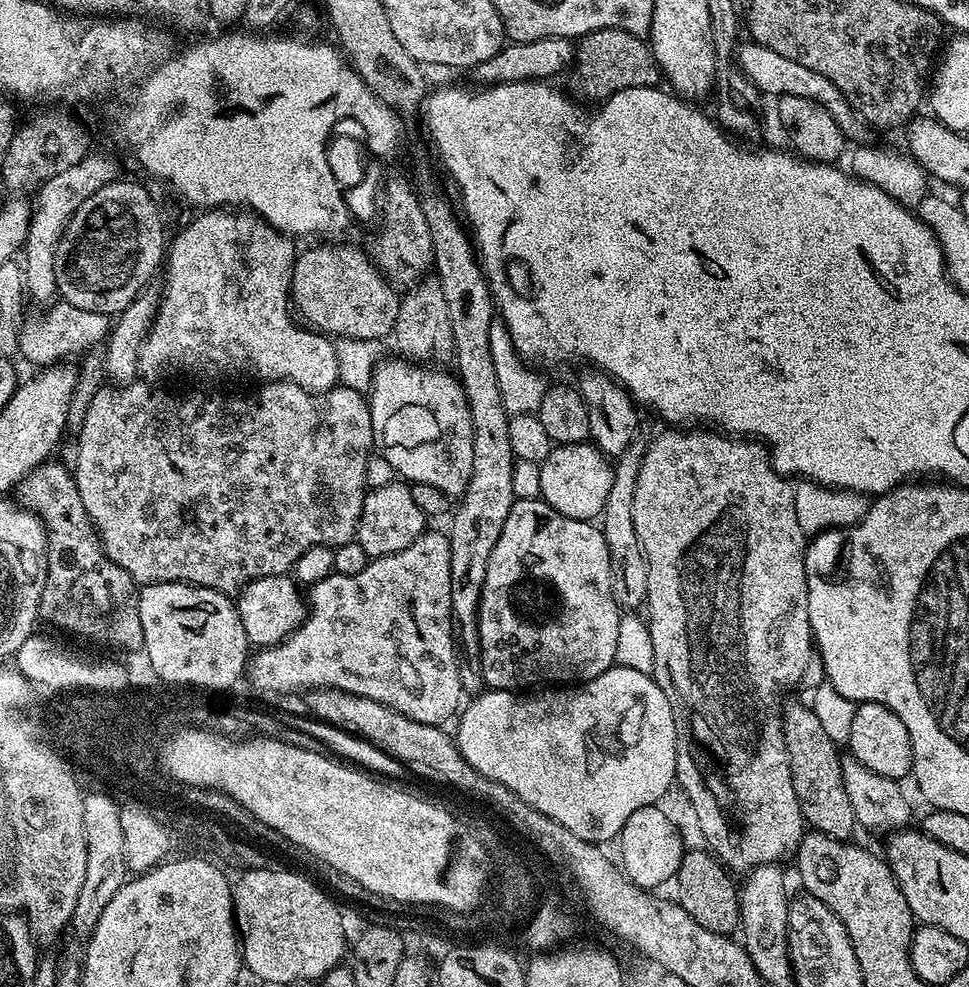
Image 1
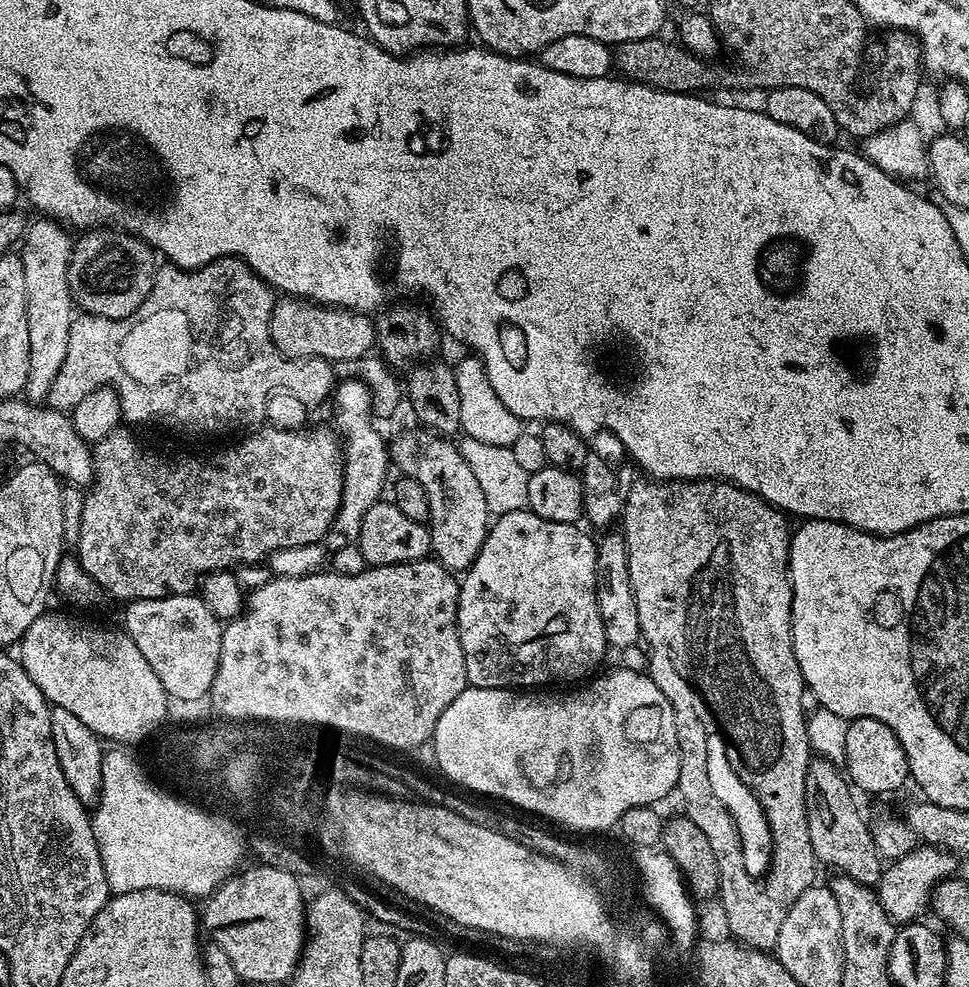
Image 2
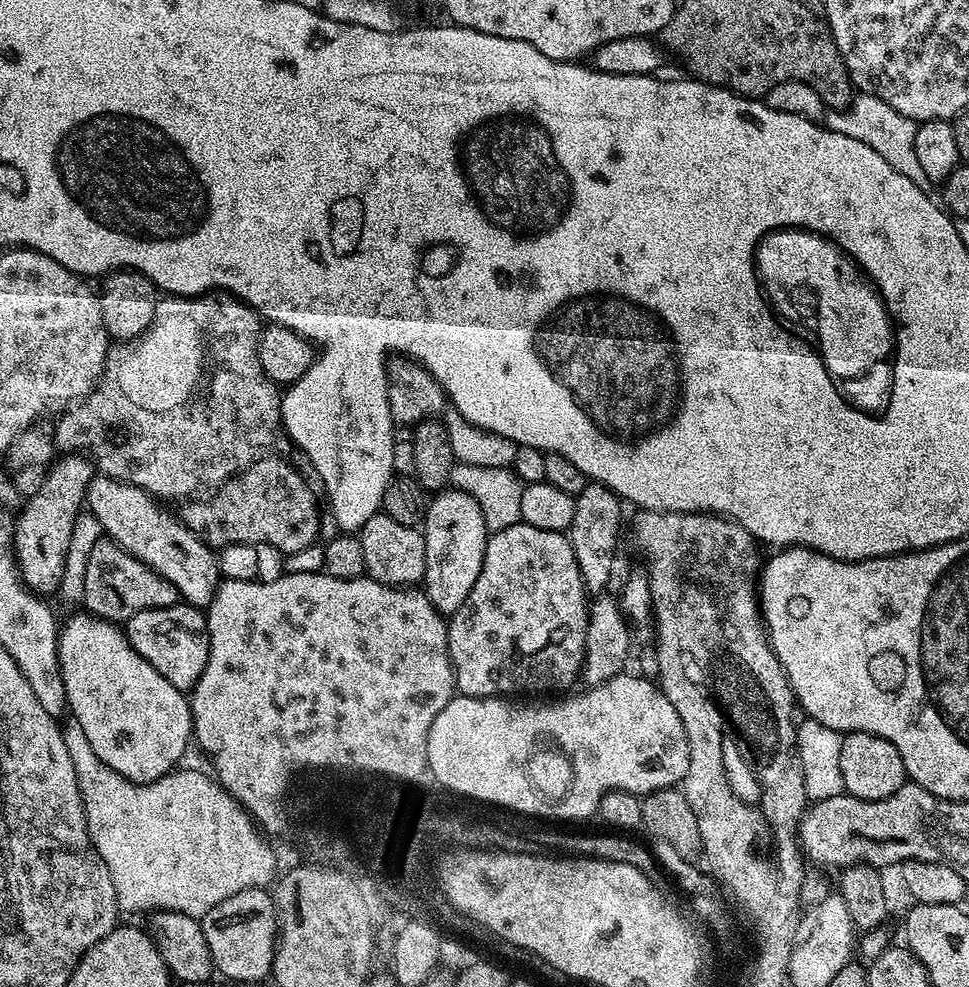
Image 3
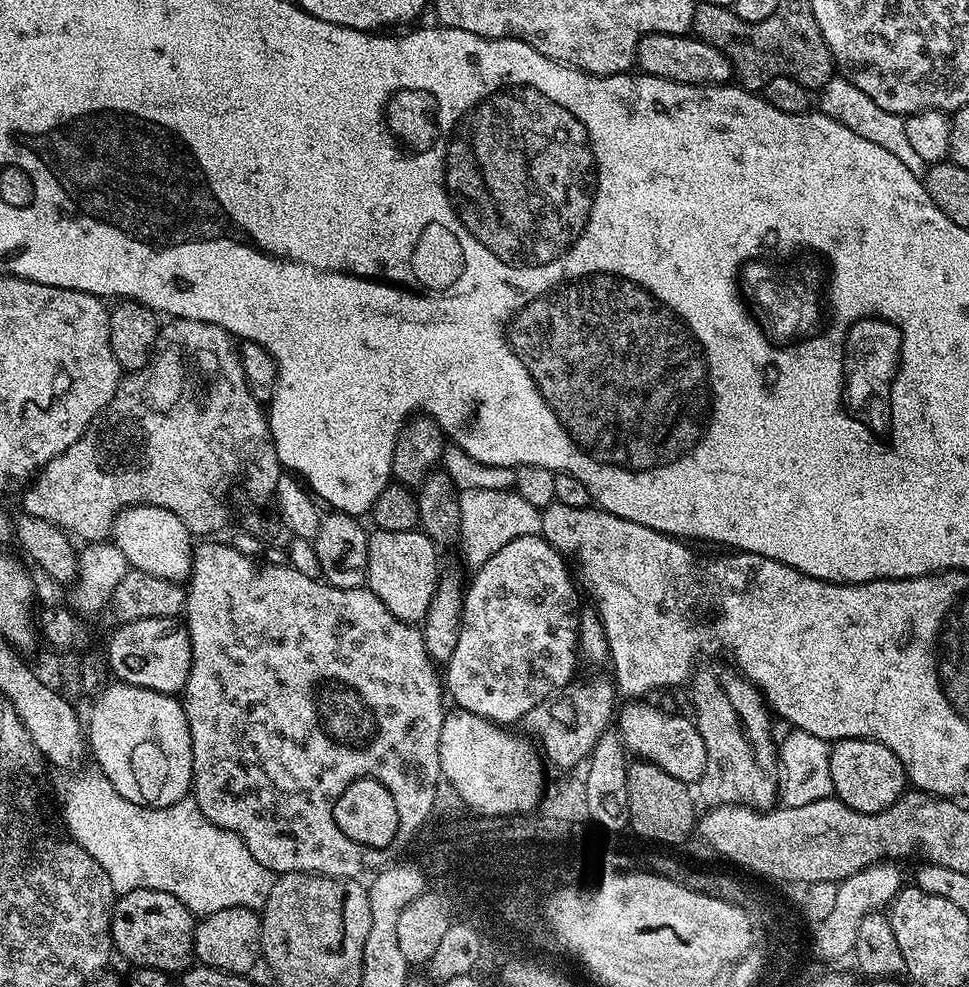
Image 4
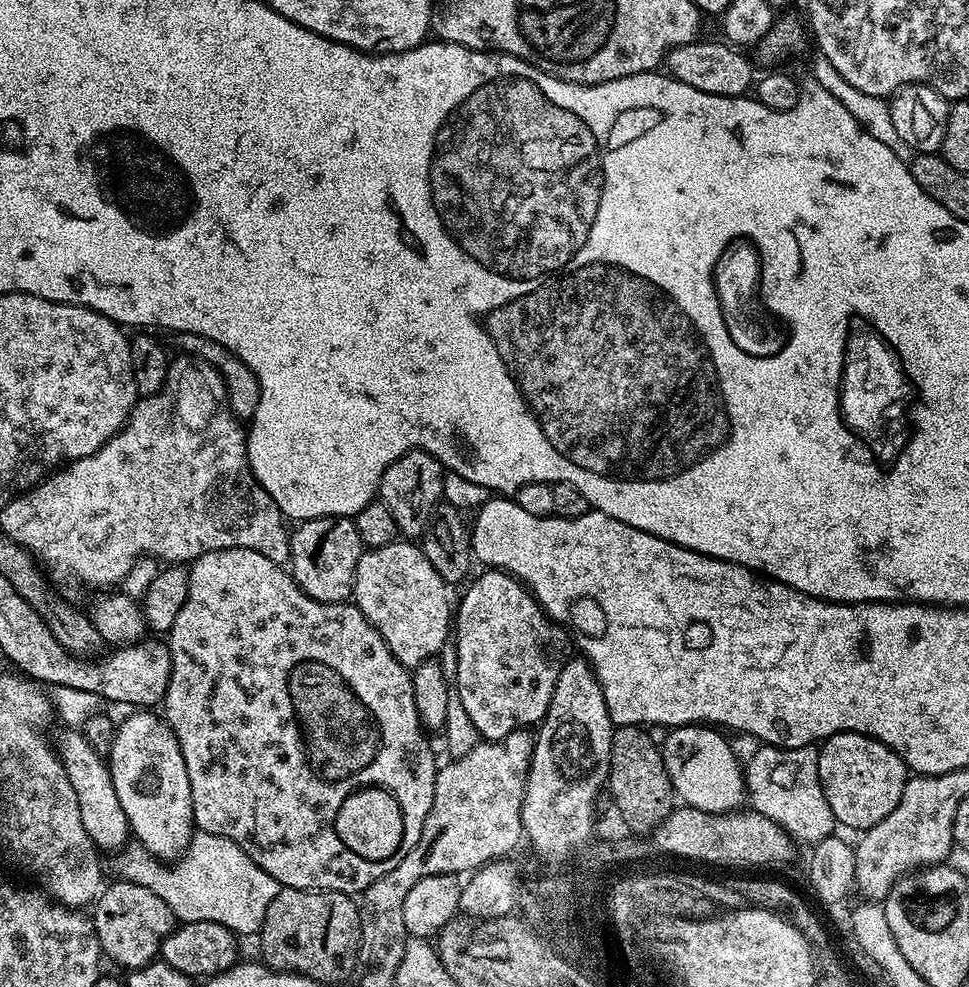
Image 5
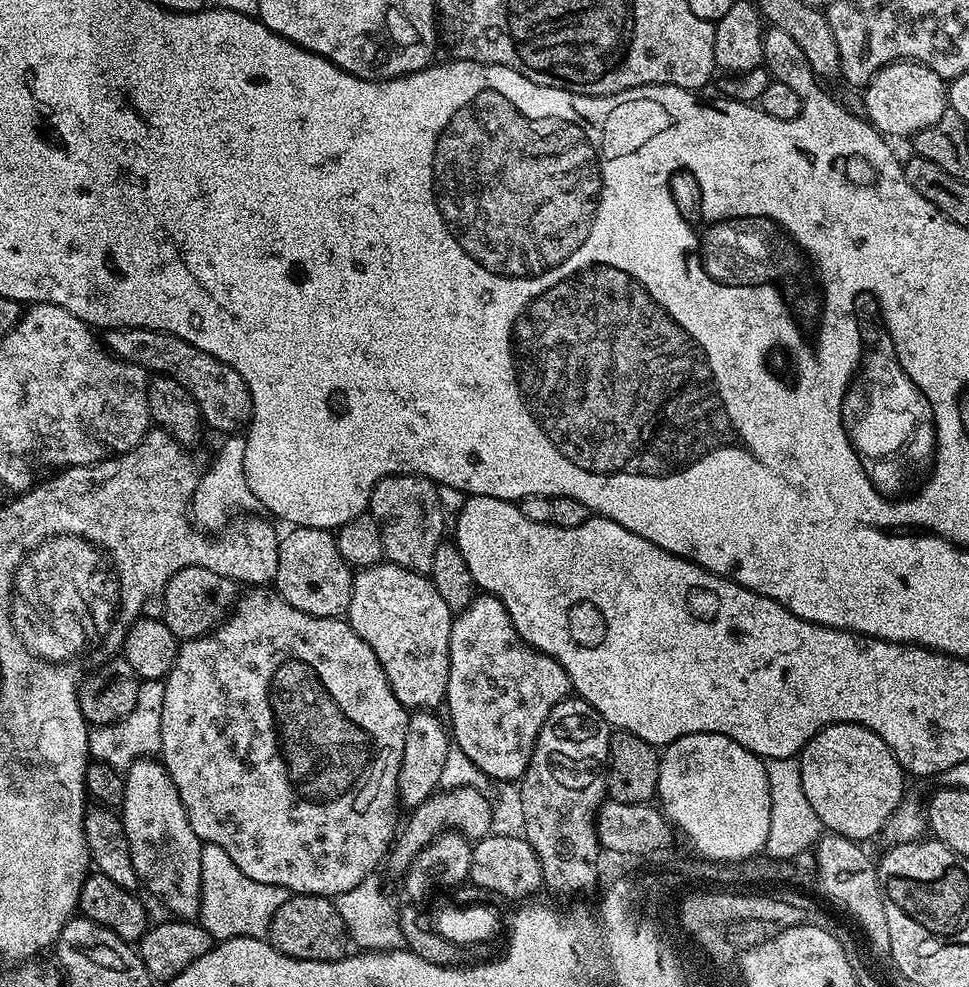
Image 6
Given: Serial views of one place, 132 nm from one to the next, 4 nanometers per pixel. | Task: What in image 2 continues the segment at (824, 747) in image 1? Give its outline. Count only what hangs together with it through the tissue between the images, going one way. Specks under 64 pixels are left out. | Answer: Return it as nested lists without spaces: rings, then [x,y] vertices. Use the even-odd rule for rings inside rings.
[[[819,758],[809,759],[808,769],[806,770],[806,820],[809,823],[810,841],[813,853],[821,865],[829,864],[836,868],[837,873],[854,878],[854,882],[876,886],[880,881],[882,871],[882,857],[875,845],[872,837],[872,830],[869,821],[864,821],[864,816],[860,813],[860,808],[856,805],[856,800],[852,797],[854,788],[846,779],[845,773],[837,765],[829,760]]]

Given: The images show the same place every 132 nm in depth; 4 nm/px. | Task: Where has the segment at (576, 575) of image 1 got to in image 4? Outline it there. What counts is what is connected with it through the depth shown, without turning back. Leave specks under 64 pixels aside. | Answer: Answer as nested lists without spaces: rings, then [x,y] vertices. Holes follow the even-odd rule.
[[[543,535],[516,537],[513,541],[506,543],[502,550],[498,550],[489,561],[482,567],[475,569],[476,576],[466,584],[464,593],[464,609],[460,615],[460,629],[458,630],[458,646],[454,646],[454,655],[450,657],[450,662],[446,666],[446,692],[457,709],[461,712],[478,714],[482,718],[491,720],[493,724],[501,726],[512,726],[512,723],[523,721],[524,715],[538,702],[549,700],[556,695],[561,688],[572,683],[577,675],[576,664],[578,665],[578,653],[576,650],[576,635],[578,634],[578,622],[580,621],[580,610],[582,601],[576,597],[578,593],[578,584],[570,571],[569,565],[563,556],[552,544],[544,539]]]

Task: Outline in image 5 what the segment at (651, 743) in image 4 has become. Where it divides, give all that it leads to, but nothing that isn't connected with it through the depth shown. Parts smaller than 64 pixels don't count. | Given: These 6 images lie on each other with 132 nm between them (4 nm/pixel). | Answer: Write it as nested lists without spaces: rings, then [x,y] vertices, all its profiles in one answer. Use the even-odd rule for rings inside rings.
[[[687,724],[671,729],[662,740],[664,765],[673,793],[685,805],[707,812],[735,812],[746,800],[746,772],[742,760],[732,753],[723,731],[712,726]]]

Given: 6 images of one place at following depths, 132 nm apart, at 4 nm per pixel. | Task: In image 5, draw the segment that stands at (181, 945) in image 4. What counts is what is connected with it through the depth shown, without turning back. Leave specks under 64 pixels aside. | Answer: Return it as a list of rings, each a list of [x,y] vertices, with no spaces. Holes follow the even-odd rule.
[[[116,878],[113,881],[96,897],[90,912],[100,950],[107,959],[109,956],[114,963],[121,964],[124,970],[141,968],[159,957],[162,942],[173,930],[174,917],[170,906],[166,906],[154,890],[146,890],[146,886],[138,886],[129,880]]]

